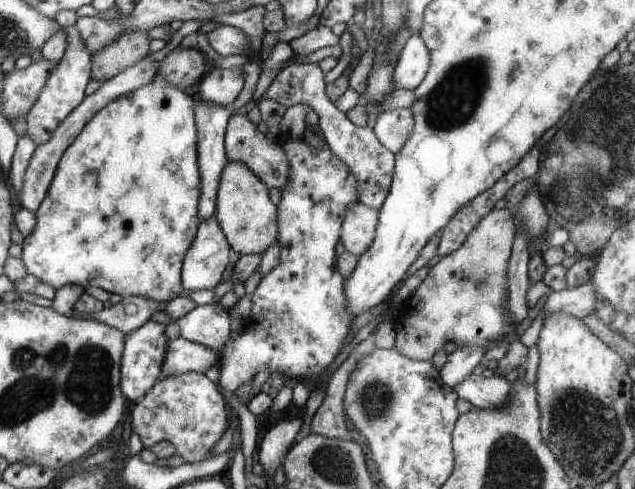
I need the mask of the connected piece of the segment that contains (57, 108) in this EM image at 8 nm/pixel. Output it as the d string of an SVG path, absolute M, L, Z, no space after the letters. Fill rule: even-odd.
M75 25L65 26L66 47L62 57L49 70L45 84L41 87L35 102L24 114L26 120L26 133L36 144L45 142L55 127L83 100L83 89L85 84L91 79L90 75L90 52L83 44L79 31Z

